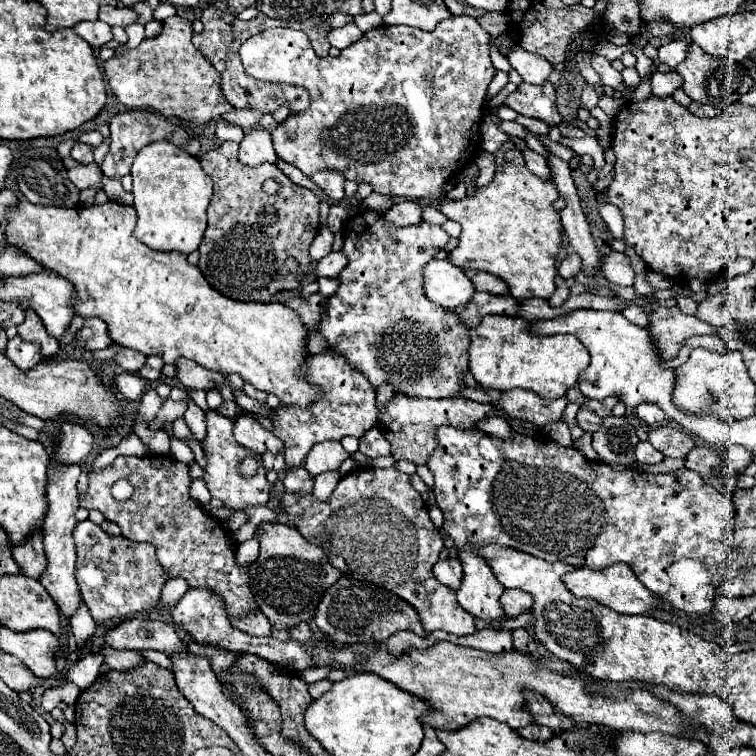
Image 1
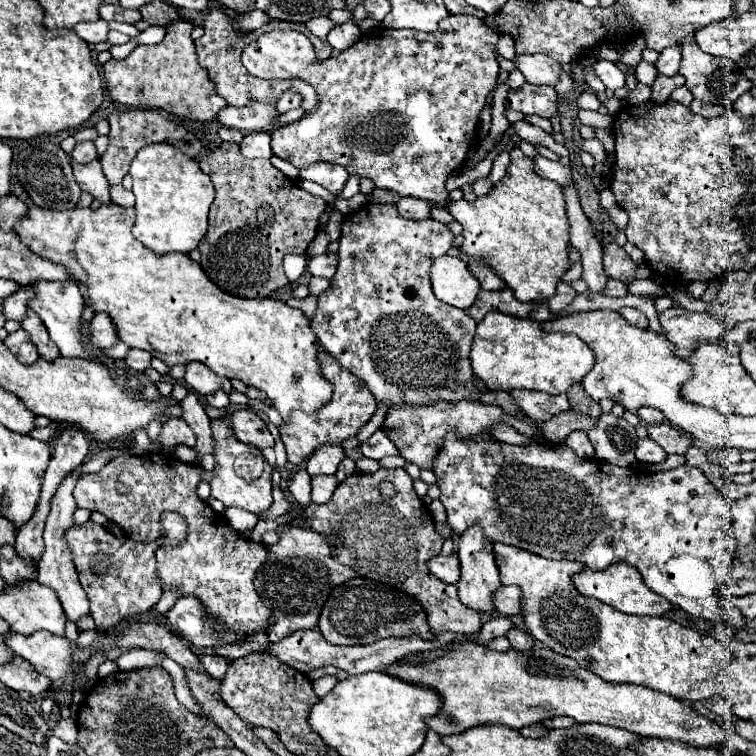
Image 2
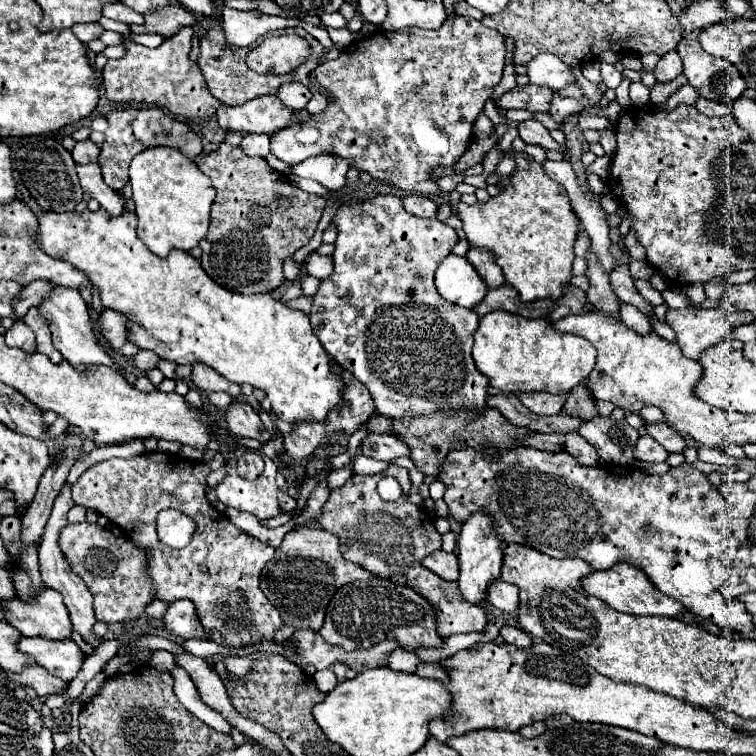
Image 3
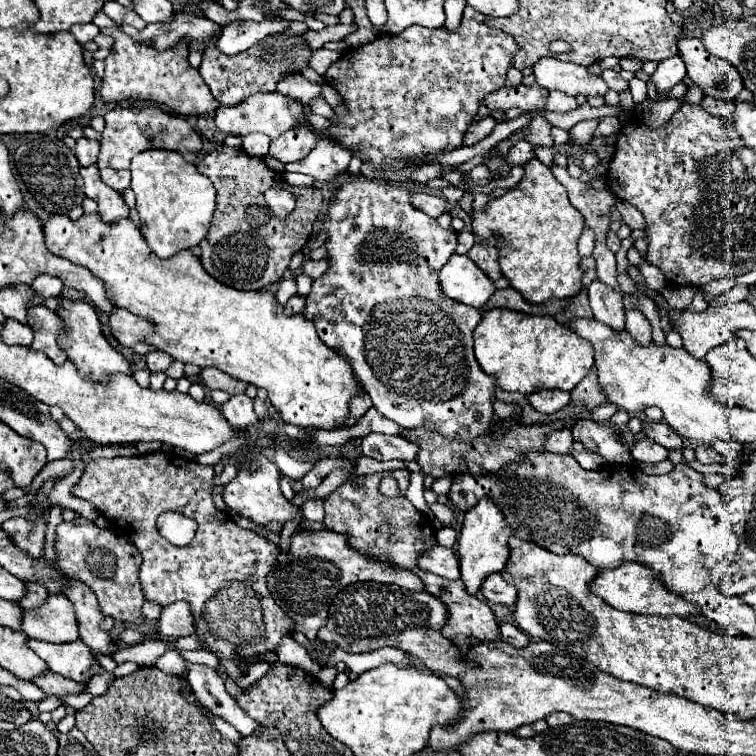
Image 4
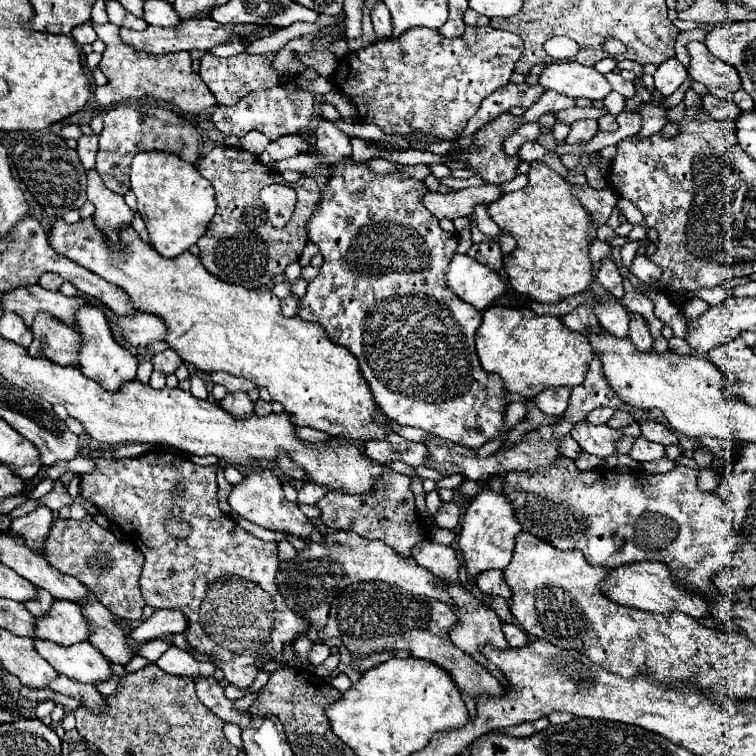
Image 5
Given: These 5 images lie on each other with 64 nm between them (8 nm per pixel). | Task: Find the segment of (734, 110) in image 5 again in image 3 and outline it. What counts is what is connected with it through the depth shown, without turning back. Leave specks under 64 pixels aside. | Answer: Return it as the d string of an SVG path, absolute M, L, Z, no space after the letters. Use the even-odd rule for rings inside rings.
M698 98L696 102L696 108L708 116L724 116L728 114L732 108L724 102L712 102L712 100L706 100L706 98Z

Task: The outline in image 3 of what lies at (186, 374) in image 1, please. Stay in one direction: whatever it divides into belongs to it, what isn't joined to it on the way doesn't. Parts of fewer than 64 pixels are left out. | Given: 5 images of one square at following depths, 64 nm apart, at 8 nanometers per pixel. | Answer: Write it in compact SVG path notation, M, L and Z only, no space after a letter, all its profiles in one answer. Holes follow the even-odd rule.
M194 364L194 372L190 376L190 380L194 382L194 386L202 392L214 392L214 390L222 390L228 392L232 398L240 396L240 386L232 384L230 380L226 380L222 374L218 374L216 370L210 370L210 366L204 364Z

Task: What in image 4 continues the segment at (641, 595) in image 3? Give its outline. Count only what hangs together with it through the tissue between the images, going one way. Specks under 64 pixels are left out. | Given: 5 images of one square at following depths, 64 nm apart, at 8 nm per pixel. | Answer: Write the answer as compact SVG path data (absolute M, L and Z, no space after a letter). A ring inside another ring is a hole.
M620 564L618 568L614 570L602 570L598 574L598 578L592 582L592 592L596 596L600 596L604 602L608 602L610 606L618 608L618 610L624 610L624 612L636 612L636 614L658 614L658 616L694 616L694 614L700 614L700 610L684 600L682 596L670 592L666 588L666 584L662 582L660 574L656 574L652 568L648 566L642 566L642 564Z

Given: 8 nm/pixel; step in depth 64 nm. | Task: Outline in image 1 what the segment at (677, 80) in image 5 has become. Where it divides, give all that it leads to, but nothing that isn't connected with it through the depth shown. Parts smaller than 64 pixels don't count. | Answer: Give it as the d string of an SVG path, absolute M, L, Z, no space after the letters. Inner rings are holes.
M672 40L670 44L658 48L658 60L662 64L668 64L672 70L676 70L676 66L686 58L686 50L688 50L688 42Z

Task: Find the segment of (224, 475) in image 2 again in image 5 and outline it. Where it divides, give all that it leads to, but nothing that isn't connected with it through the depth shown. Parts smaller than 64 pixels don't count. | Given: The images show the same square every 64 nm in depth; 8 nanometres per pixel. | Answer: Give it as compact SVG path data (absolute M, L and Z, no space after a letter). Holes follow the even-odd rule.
M250 470L250 472L246 472L246 478L232 488L228 504L232 506L232 510L238 516L242 516L242 518L246 518L246 520L250 520L262 528L294 534L294 536L300 536L308 542L326 542L324 534L320 534L320 530L298 510L298 504L284 500L282 482L276 474L272 474L272 470Z

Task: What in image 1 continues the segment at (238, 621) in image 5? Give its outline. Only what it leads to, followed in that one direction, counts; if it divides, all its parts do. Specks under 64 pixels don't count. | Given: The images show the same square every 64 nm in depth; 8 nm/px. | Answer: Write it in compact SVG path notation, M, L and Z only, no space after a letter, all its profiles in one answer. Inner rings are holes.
M148 454L148 456L118 456L110 466L90 472L88 474L88 492L78 496L78 502L86 510L98 510L104 514L106 520L120 526L122 536L134 542L150 542L156 546L156 556L162 568L168 572L170 578L184 578L190 588L208 588L212 594L220 596L228 616L246 618L258 610L254 594L248 584L248 566L236 562L236 548L238 542L232 538L232 532L224 530L224 522L210 516L192 496L190 496L190 470L184 462L176 462L170 456L162 454ZM116 480L128 480L134 486L134 494L128 500L116 500L112 496L112 484Z

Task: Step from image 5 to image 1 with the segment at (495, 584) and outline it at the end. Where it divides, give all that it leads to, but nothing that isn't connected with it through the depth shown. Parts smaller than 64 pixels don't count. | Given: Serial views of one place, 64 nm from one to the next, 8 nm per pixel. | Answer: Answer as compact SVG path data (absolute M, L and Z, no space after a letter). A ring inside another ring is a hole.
M506 588L504 594L500 596L500 604L506 616L516 618L522 612L528 612L532 606L532 596L518 590L518 588Z

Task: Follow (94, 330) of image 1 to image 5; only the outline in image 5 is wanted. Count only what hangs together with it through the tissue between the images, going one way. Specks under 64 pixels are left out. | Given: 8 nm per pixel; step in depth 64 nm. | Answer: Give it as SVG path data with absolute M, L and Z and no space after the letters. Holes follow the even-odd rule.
M140 312L132 318L122 316L120 326L122 326L124 338L132 346L150 346L154 342L162 342L168 332L168 328L160 316L156 318L156 314L144 314L144 312Z

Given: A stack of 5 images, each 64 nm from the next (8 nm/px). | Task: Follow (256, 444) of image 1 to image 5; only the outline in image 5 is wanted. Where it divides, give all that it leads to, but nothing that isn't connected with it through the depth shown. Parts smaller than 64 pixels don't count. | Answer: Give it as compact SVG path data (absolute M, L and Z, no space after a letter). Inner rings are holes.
M228 392L220 400L220 406L224 410L228 410L230 414L240 416L240 418L244 418L244 414L252 414L254 412L254 406L252 406L252 402L250 402L246 392Z

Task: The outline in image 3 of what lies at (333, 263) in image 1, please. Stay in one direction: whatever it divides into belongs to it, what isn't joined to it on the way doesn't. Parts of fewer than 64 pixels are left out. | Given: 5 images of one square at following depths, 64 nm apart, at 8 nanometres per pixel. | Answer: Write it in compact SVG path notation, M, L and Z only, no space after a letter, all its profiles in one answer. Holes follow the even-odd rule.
M310 254L310 258L306 260L306 272L314 278L320 278L320 280L326 278L328 274L332 274L332 258Z

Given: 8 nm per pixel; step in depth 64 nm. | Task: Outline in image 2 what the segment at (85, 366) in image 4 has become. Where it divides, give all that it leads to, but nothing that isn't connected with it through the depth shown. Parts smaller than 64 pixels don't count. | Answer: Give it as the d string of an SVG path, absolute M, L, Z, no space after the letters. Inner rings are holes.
M38 280L32 286L36 286L36 298L28 302L28 308L32 308L42 322L48 328L48 334L52 342L60 348L60 354L66 358L84 358L84 360L98 360L92 350L86 346L88 340L82 334L82 310L84 310L84 298L78 290L76 282L44 282Z

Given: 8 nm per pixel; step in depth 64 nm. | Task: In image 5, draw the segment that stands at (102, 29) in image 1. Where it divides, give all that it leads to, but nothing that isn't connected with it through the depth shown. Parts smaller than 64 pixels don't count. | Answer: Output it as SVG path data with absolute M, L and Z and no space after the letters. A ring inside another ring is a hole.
M86 22L86 24L80 24L72 30L72 38L78 42L78 44L92 44L96 40L96 32L92 30L92 24Z

